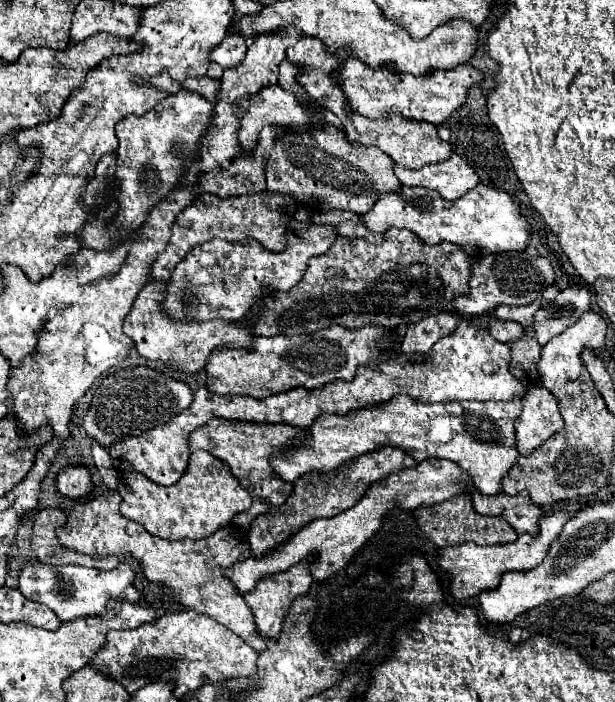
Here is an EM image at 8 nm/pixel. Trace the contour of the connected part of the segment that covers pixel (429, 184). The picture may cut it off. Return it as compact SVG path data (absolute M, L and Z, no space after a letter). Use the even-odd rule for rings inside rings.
M456 153L442 163L426 165L416 171L394 165L394 173L402 185L434 189L448 201L466 195L472 187L478 187L482 183L476 169L462 155Z

